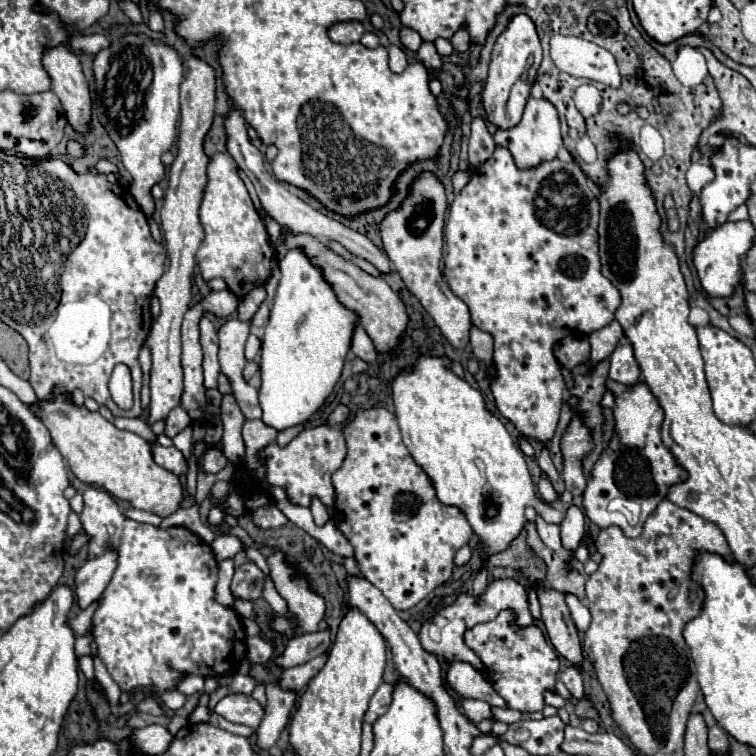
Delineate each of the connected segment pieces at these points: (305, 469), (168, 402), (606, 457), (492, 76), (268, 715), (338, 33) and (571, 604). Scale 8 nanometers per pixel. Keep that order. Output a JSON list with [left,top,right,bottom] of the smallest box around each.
[[257,424,347,506],[147,56,215,424],[583,380,685,538],[483,14,541,128],[255,682,295,750],[329,22,365,44],[565,594,591,632]]

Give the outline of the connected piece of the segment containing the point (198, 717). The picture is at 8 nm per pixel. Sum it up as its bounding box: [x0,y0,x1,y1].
[189,692,211,724]

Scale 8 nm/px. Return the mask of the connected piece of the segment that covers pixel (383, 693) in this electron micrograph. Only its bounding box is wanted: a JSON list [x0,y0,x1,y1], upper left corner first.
[363,682,393,724]

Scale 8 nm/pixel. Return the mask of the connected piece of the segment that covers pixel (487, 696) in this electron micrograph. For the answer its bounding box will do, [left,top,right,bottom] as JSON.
[445,662,505,708]

